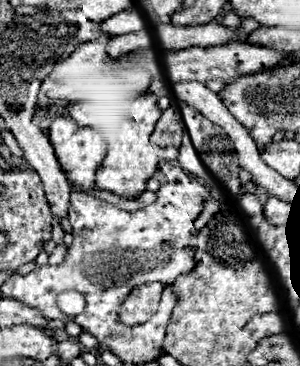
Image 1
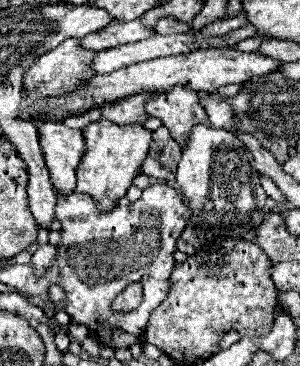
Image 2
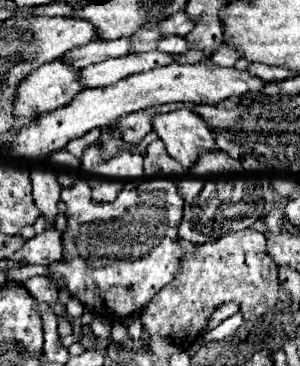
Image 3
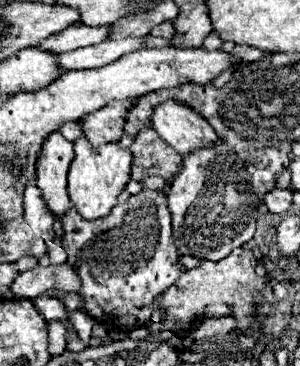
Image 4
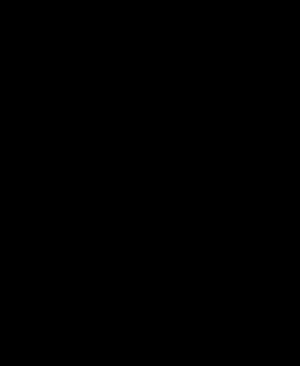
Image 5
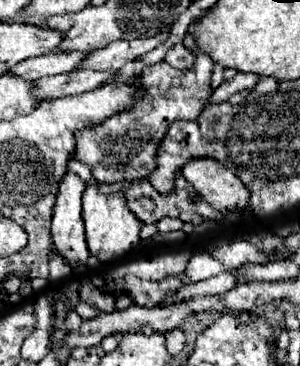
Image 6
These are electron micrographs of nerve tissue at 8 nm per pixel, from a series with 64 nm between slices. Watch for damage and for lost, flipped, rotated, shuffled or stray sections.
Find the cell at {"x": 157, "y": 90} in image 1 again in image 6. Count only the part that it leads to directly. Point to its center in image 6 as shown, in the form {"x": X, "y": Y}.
{"x": 215, "y": 183}

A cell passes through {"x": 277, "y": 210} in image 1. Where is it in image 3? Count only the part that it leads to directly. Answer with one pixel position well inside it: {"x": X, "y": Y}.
{"x": 299, "y": 212}

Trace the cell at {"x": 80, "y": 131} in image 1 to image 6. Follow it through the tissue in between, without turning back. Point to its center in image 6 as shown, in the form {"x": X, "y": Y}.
{"x": 67, "y": 231}

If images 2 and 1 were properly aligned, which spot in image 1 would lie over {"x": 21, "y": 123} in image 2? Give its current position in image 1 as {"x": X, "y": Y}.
{"x": 31, "y": 132}

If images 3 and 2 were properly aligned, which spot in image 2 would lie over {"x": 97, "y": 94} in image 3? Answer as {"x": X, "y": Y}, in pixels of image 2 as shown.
{"x": 98, "y": 82}

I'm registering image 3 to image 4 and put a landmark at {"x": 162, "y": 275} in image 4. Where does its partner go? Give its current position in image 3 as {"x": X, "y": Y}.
{"x": 171, "y": 265}

